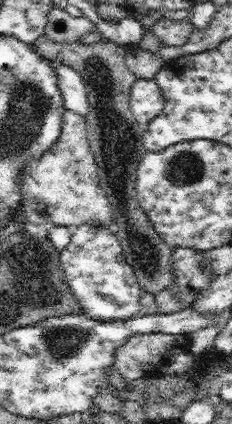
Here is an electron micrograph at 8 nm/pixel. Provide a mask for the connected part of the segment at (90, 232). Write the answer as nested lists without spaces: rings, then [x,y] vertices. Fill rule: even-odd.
[[[83,223],[79,227],[68,226],[68,230],[71,232],[70,242],[59,251],[60,266],[82,311],[91,319],[107,322],[133,318],[140,309],[142,288],[123,255],[115,229]]]

